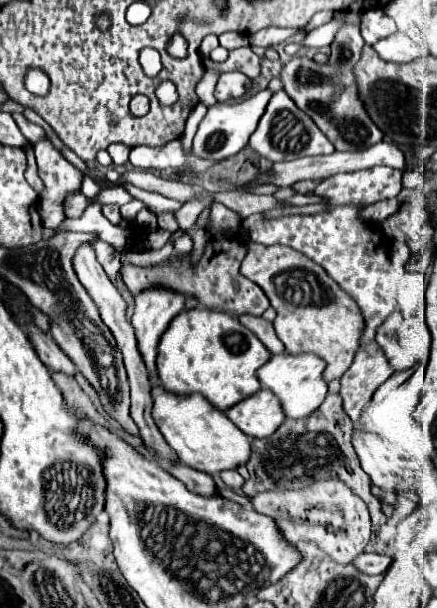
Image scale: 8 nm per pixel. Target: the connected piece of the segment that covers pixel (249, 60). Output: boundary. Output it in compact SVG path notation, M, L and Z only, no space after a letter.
M246 46L246 48L232 50L230 56L228 56L228 60L222 63L212 62L210 58L205 58L203 64L212 66L212 70L218 70L220 74L236 71L246 74L248 78L256 78L260 74L260 60L262 58L256 56L250 46Z

